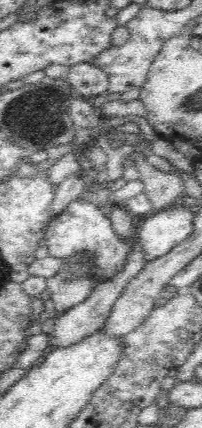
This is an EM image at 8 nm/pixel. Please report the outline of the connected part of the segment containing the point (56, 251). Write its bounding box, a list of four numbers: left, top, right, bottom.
[43,197,132,282]

